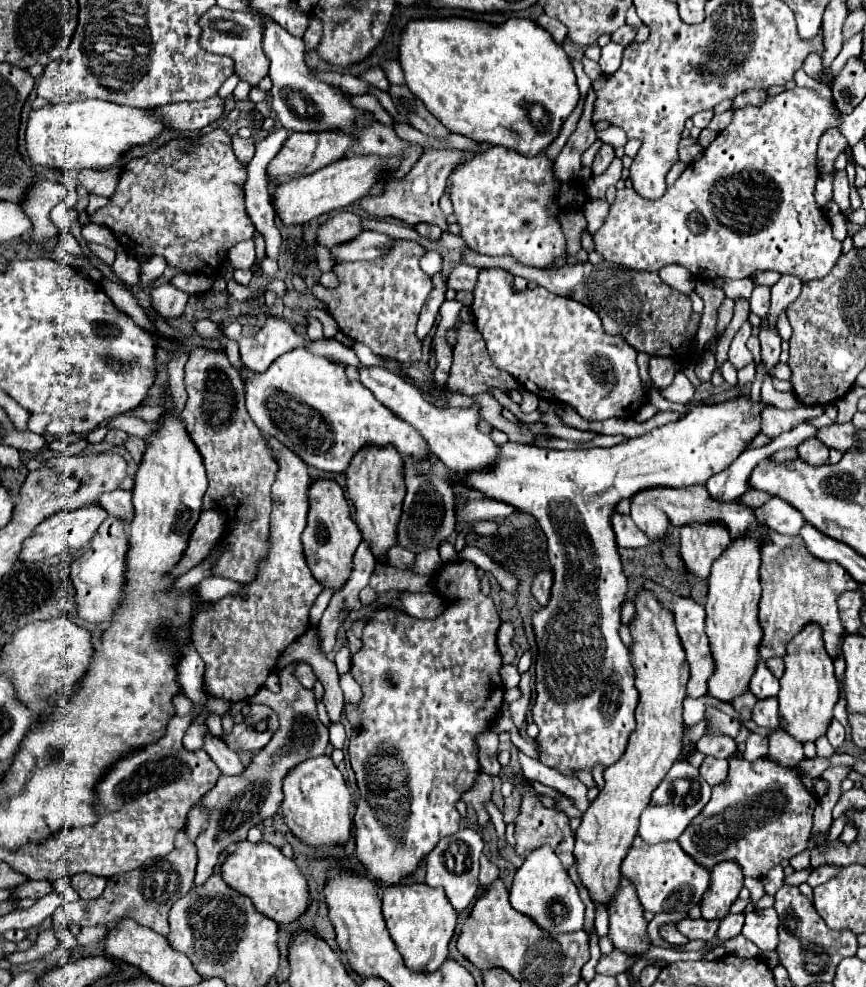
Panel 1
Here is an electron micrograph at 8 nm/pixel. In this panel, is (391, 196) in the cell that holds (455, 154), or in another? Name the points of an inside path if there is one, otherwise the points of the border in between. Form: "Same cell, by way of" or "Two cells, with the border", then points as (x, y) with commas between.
Same cell, by way of (427, 158), (399, 192)

